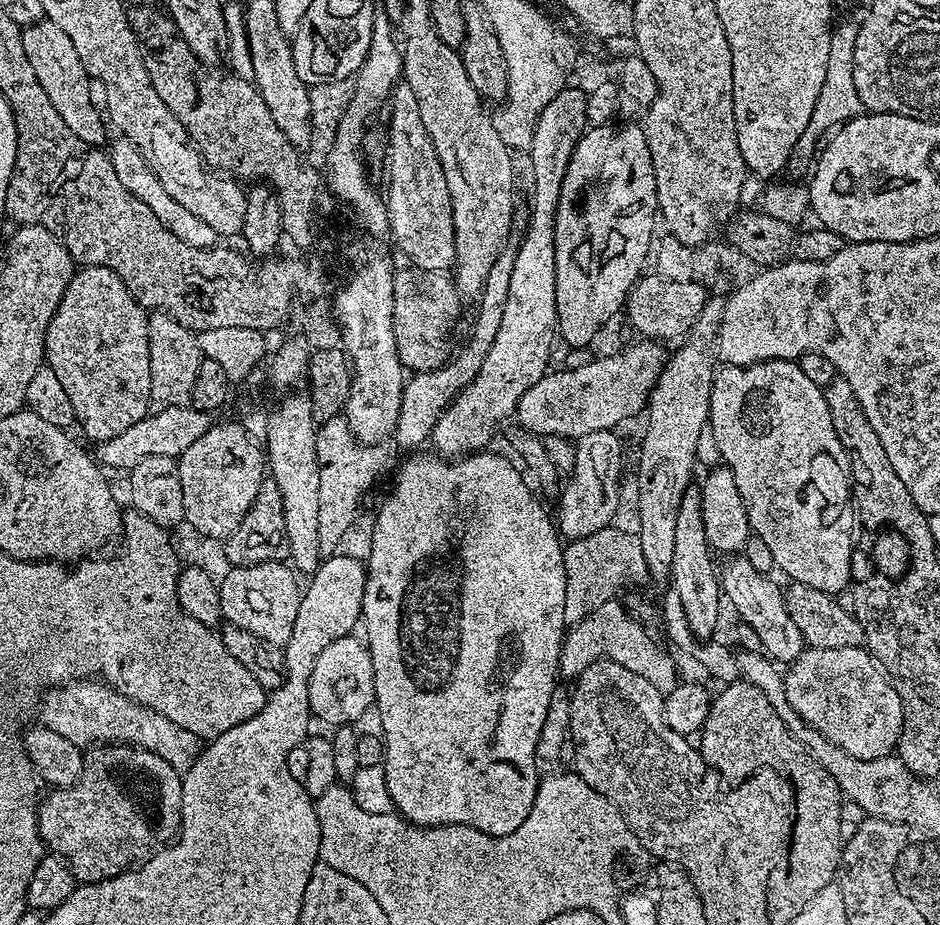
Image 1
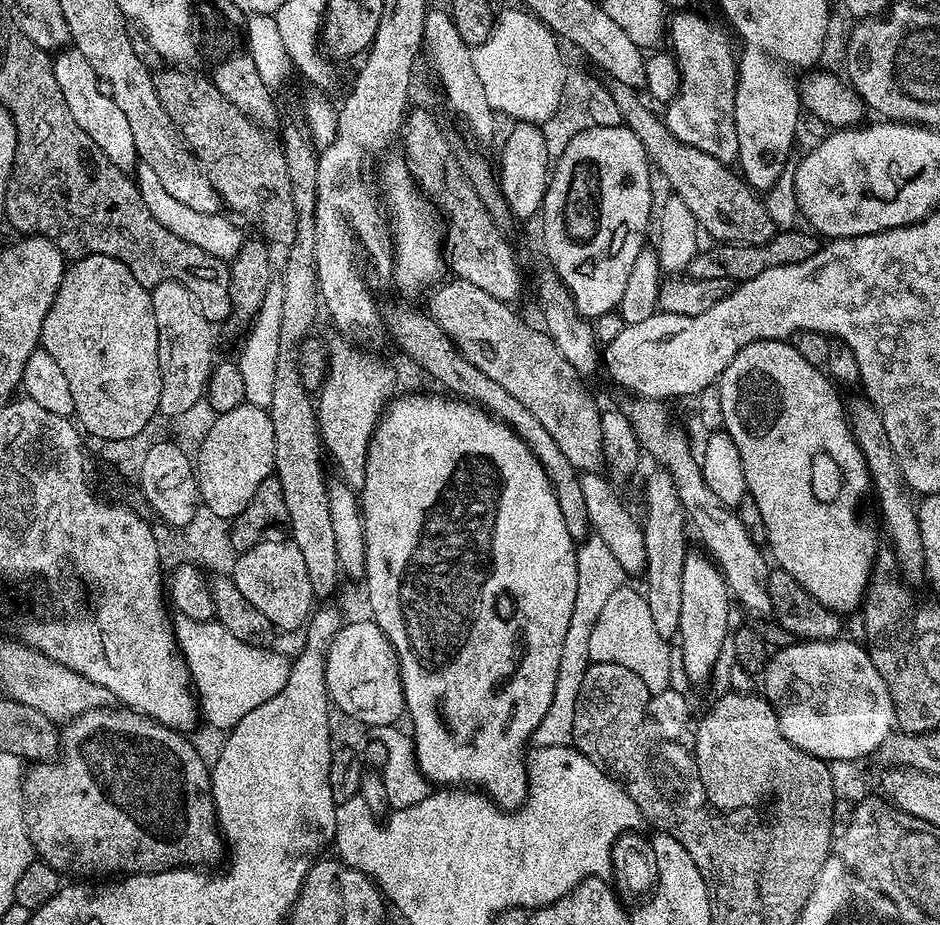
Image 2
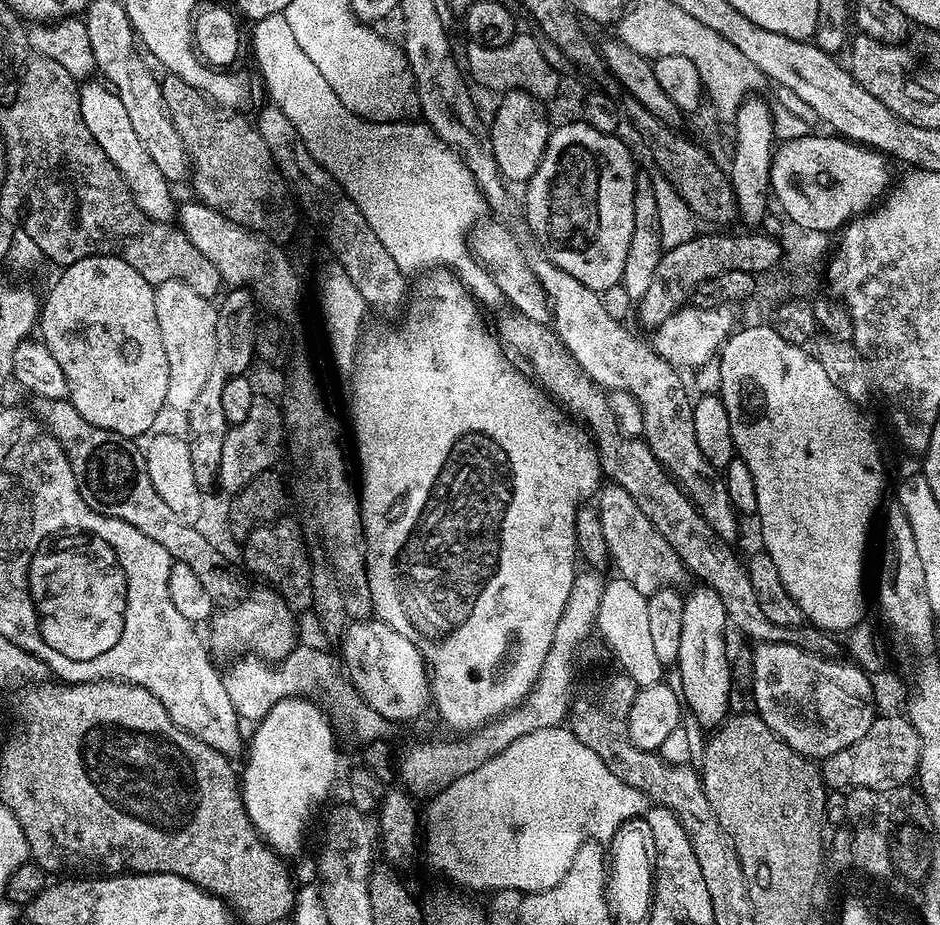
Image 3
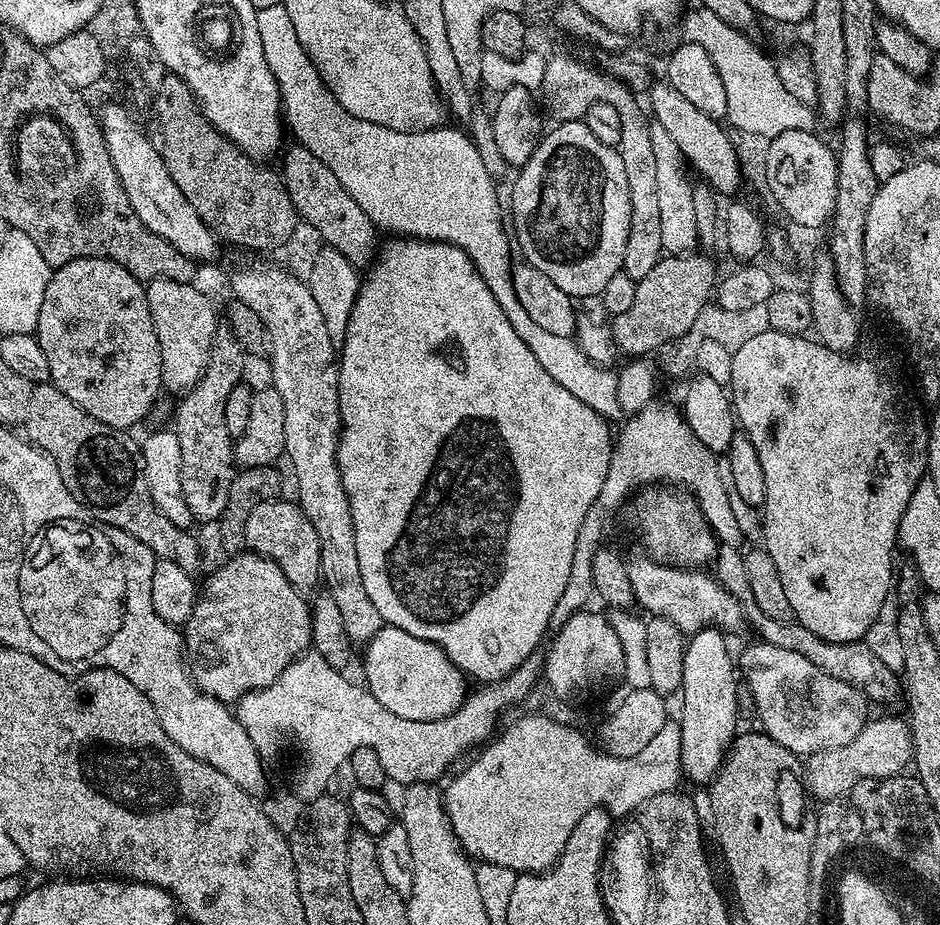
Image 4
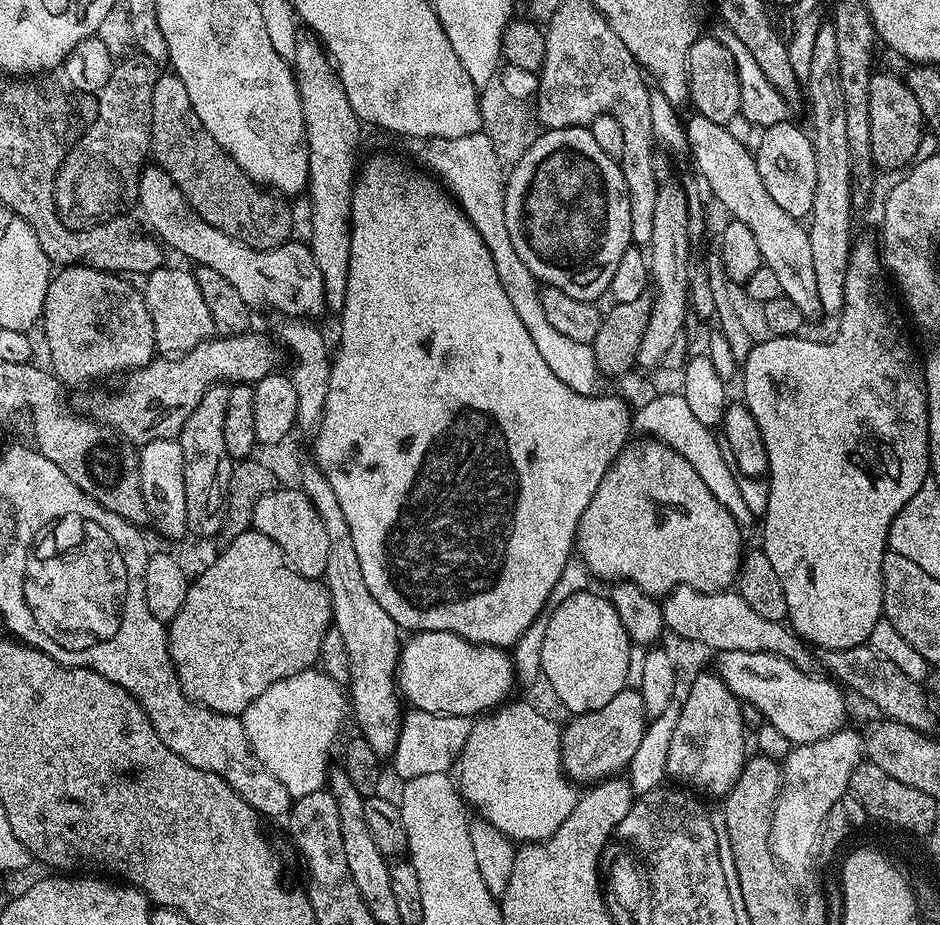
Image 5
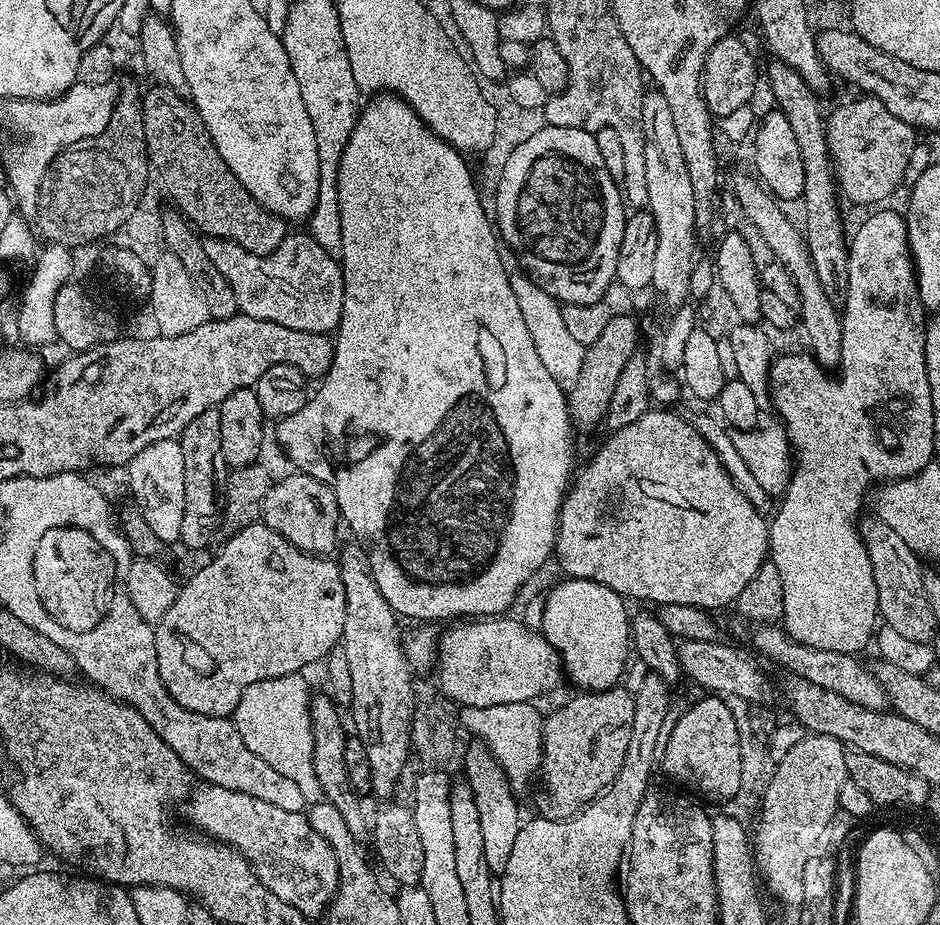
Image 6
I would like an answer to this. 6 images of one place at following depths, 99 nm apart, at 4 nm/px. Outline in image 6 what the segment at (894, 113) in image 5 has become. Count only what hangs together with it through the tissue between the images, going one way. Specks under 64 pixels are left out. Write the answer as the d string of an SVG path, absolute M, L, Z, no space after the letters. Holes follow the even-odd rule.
M860 94L857 97L849 104L838 105L827 115L829 158L839 195L844 200L852 204L876 204L903 182L918 132L902 122L902 118L894 118L876 96Z

